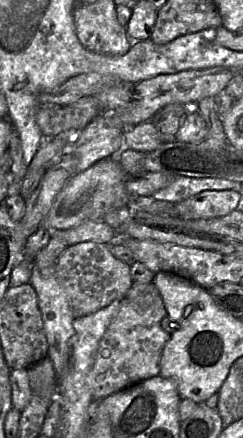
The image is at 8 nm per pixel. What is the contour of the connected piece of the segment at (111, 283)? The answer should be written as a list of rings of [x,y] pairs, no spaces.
[[[93,242],[78,243],[68,246],[59,257],[56,264],[56,278],[66,294],[74,319],[93,314],[115,300],[123,300],[131,288],[133,284],[131,265],[116,259],[110,247],[111,245]]]

